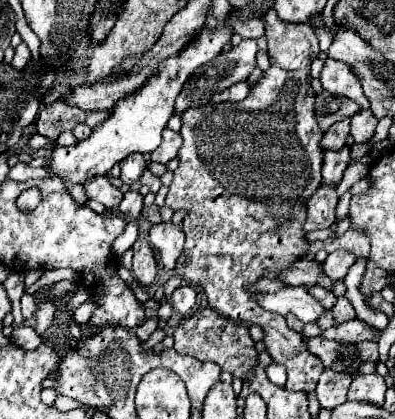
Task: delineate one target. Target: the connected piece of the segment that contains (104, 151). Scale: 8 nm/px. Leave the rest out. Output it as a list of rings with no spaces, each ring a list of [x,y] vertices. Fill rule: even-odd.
[[[229,19],[217,31],[211,31],[207,27],[201,29],[201,33],[197,33],[197,39],[191,45],[187,45],[187,49],[183,49],[179,55],[165,59],[159,65],[159,73],[153,75],[137,93],[133,93],[133,97],[117,101],[117,105],[113,107],[113,117],[97,125],[89,139],[77,143],[75,147],[57,145],[45,167],[57,177],[65,177],[71,183],[85,185],[87,177],[91,179],[97,175],[107,175],[113,165],[117,165],[131,153],[151,153],[153,149],[157,149],[157,145],[161,143],[161,131],[173,115],[173,101],[181,91],[181,85],[189,79],[189,73],[193,73],[193,69],[217,57],[223,51],[223,45],[231,41],[231,35],[233,31],[229,27]]]

